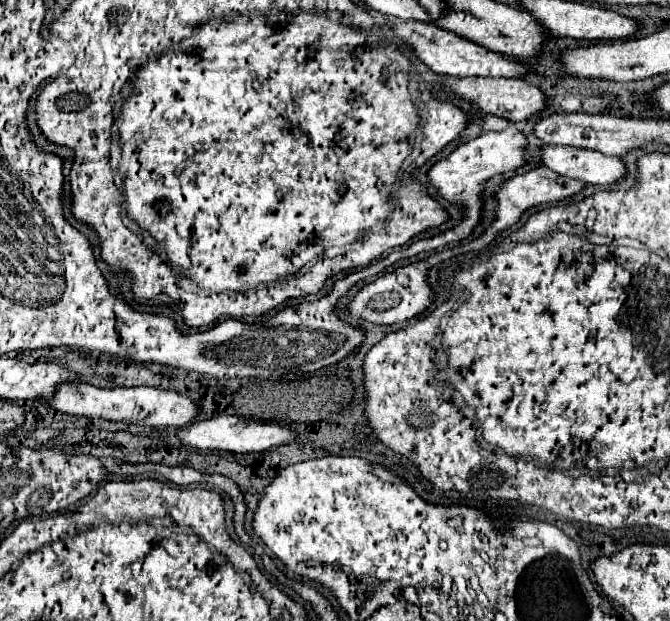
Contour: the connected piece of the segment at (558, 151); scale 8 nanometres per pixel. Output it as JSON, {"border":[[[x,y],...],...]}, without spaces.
{"border":[[[541,146],[539,148],[539,162],[565,176],[565,178],[575,178],[575,180],[581,180],[585,184],[613,184],[617,180],[621,180],[625,176],[625,166],[621,162],[619,156],[605,156],[601,152],[591,152],[591,150],[581,150],[581,148],[567,148],[567,146]]]}

